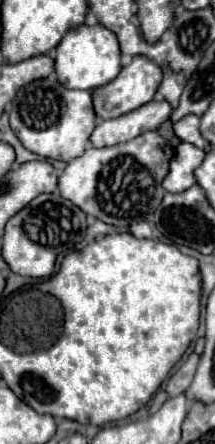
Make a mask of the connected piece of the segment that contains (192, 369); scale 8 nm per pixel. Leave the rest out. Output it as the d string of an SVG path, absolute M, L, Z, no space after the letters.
M192 353L190 357L188 357L188 361L168 379L168 383L166 383L166 393L168 393L168 399L172 399L172 397L178 397L178 395L182 395L188 387L190 387L190 383L192 383L192 379L194 379L194 373L196 373L196 365L198 365L198 355L196 353Z

